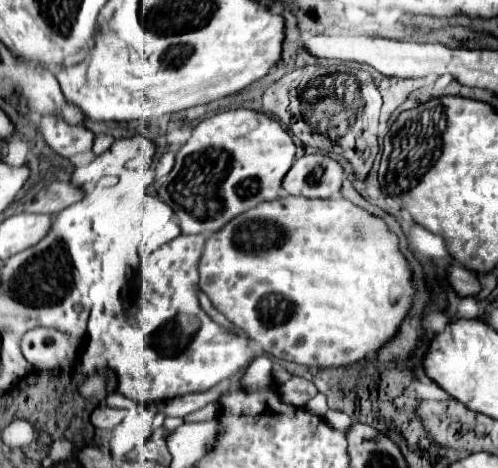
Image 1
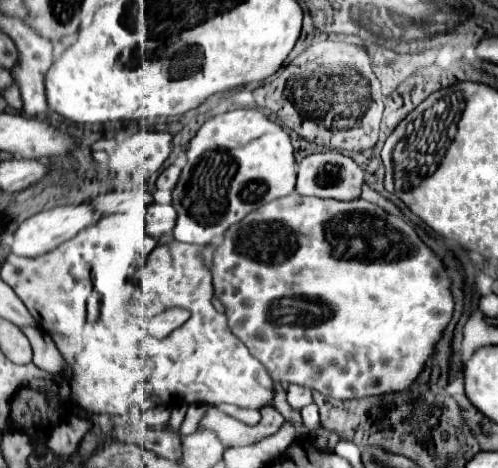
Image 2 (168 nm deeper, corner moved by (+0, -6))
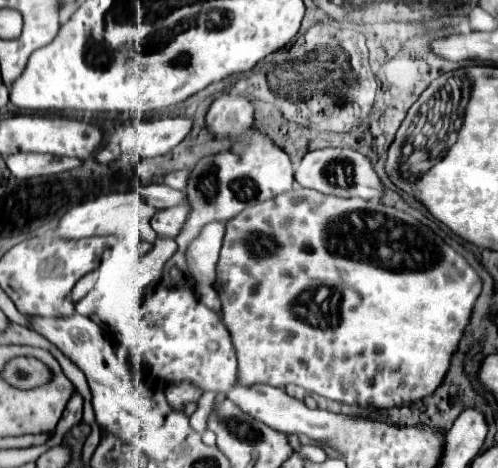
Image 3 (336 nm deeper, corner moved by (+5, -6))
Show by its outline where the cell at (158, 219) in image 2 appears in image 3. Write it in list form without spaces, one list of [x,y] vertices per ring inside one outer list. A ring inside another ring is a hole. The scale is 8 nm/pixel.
[[[180,204],[180,206],[172,206],[172,208],[164,208],[164,210],[156,210],[156,214],[150,220],[150,226],[154,228],[154,232],[158,236],[170,236],[176,238],[184,220],[188,214],[188,206]]]

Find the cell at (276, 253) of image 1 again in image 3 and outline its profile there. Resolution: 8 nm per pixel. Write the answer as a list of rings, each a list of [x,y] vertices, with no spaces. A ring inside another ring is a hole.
[[[294,188],[272,200],[260,202],[252,208],[246,208],[246,212],[240,212],[234,220],[226,224],[226,236],[216,266],[218,276],[214,288],[222,300],[224,324],[236,346],[240,370],[238,374],[242,384],[268,384],[278,388],[296,384],[306,388],[308,392],[360,408],[394,408],[432,394],[440,386],[450,366],[450,356],[456,350],[456,344],[470,320],[472,304],[476,302],[482,290],[478,274],[454,248],[450,248],[428,226],[424,226],[410,214],[400,212],[396,208],[388,208],[378,200],[334,198],[308,189],[312,188]]]

